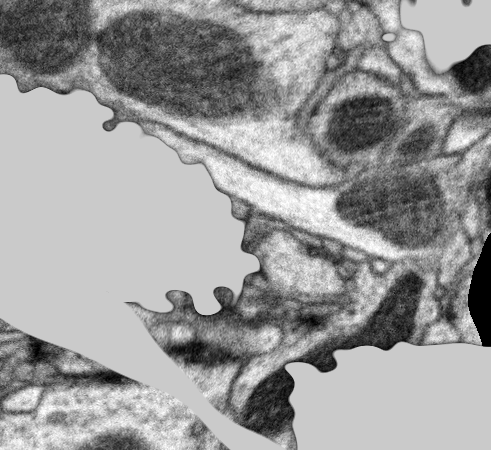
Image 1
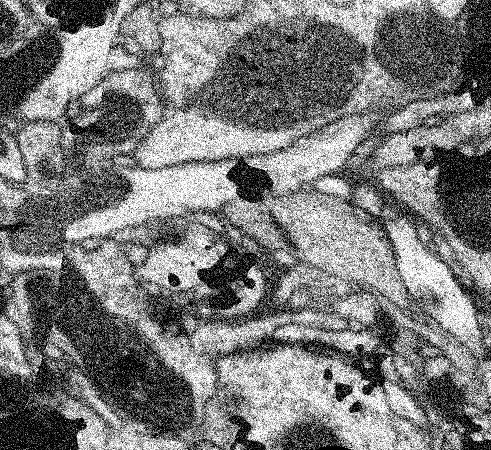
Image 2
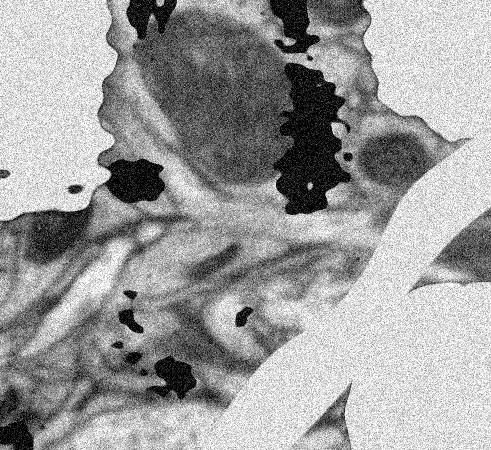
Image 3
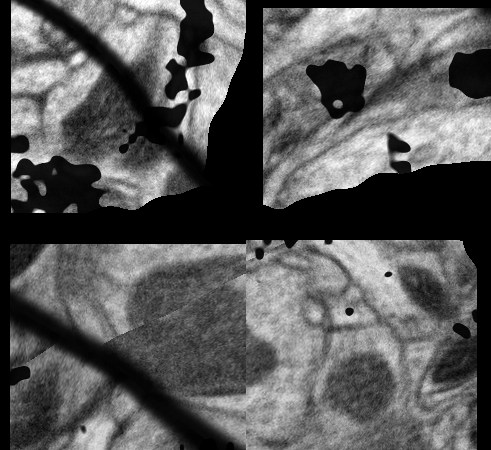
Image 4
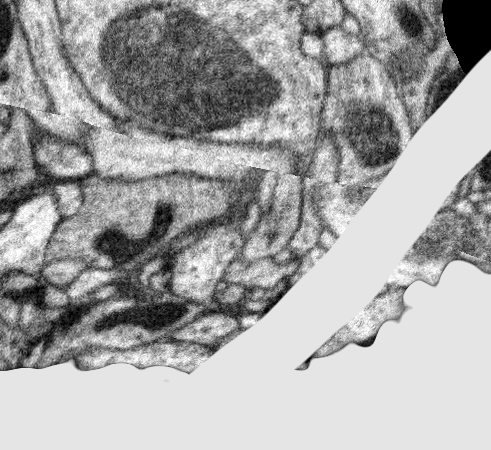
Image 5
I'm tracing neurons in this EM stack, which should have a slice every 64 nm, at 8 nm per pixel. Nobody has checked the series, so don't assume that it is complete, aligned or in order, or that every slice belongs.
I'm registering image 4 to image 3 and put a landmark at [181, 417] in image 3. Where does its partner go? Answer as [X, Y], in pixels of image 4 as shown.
[459, 122]

